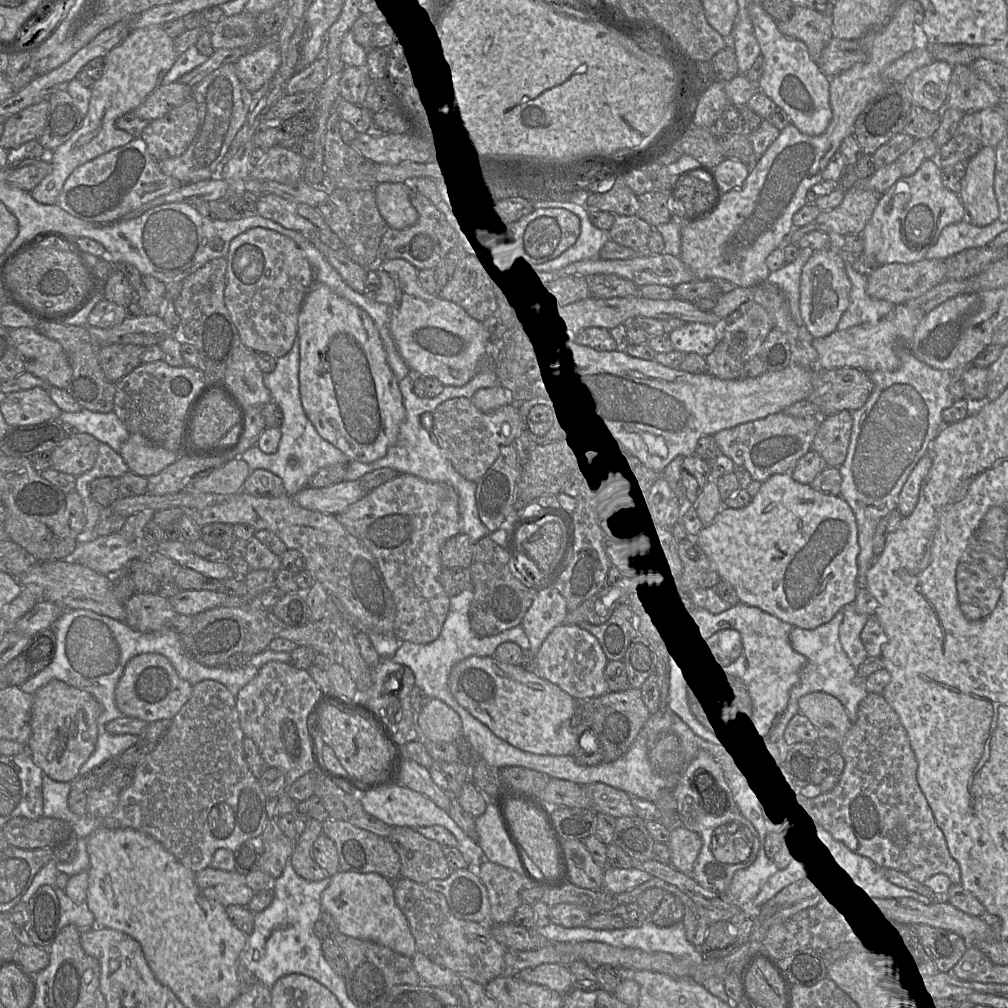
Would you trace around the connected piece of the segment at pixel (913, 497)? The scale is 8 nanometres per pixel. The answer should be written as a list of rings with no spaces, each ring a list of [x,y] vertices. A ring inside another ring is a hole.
[[[929,451],[916,464],[903,485],[897,509],[903,517],[910,515],[919,499],[920,486],[932,466],[932,453]]]

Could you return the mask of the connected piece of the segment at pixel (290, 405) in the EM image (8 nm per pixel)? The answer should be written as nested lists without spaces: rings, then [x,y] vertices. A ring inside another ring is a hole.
[[[297,335],[291,350],[286,355],[277,358],[276,368],[271,373],[264,374],[264,384],[269,389],[272,400],[283,413],[282,436],[278,450],[274,454],[266,454],[255,445],[241,455],[251,471],[264,469],[280,477],[285,492],[290,497],[307,487],[311,478],[320,469],[337,464],[347,465],[350,461],[341,450],[319,435],[315,426],[307,417],[301,402],[299,366],[300,341]]]

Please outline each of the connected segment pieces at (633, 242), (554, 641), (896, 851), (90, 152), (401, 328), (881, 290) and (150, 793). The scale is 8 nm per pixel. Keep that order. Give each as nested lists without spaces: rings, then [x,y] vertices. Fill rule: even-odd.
[[[615,215],[612,227],[609,229],[610,239],[634,250],[645,250],[652,227],[636,215]]]
[[[578,625],[555,627],[537,653],[537,674],[558,686],[577,701],[603,696],[609,692],[604,672],[608,660],[598,640]]]
[[[868,693],[862,700],[857,719],[843,739],[840,752],[844,769],[835,787],[829,791],[795,792],[800,809],[813,813],[820,823],[839,834],[851,848],[880,867],[898,869],[920,882],[935,872],[947,874],[951,882],[961,881],[960,865],[950,854],[945,836],[919,786],[918,762],[908,734],[882,694]]]
[[[160,26],[132,30],[119,45],[110,50],[104,58],[101,78],[91,87],[92,94],[88,112],[83,118],[81,126],[66,142],[52,152],[48,152],[52,171],[30,192],[32,197],[42,204],[56,204],[66,180],[77,167],[112,149],[128,144],[134,137],[130,133],[116,127],[117,119],[128,112],[132,112],[162,84],[164,76],[172,68],[178,56],[174,50],[173,39]]]
[[[404,259],[382,262],[377,273],[380,288],[368,296],[390,307],[390,333],[409,370],[421,377],[437,378],[444,386],[461,387],[467,384],[478,372],[485,354],[488,355],[491,328],[469,316],[459,305],[425,291],[418,281],[418,270]]]
[[[941,259],[891,263],[880,265],[867,276],[866,292],[872,298],[896,305],[921,296],[945,279],[946,265]]]
[[[204,680],[193,685],[192,694],[189,700],[172,718],[171,725],[156,744],[155,748],[134,768],[132,783],[126,789],[121,790],[116,808],[110,815],[100,819],[100,826],[112,830],[131,828],[145,833],[160,842],[182,865],[194,873],[210,867],[213,854],[216,850],[224,848],[233,852],[245,841],[261,836],[268,820],[266,812],[266,796],[261,790],[258,779],[254,777],[245,761],[243,750],[244,737],[245,735],[239,722],[236,698],[231,694],[227,687],[214,680]]]

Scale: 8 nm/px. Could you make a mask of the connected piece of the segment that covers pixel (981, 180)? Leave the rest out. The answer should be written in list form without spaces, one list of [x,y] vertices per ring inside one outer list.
[[[982,147],[966,166],[959,197],[967,219],[976,226],[986,226],[999,218],[995,193],[996,149]]]

